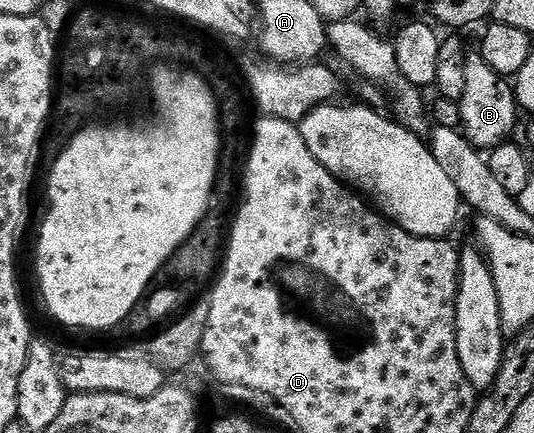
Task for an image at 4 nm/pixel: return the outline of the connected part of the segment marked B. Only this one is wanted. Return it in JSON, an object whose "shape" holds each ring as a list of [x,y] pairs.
{"shape":[[[472,51],[465,56],[464,74],[466,75],[465,90],[460,107],[459,128],[464,138],[481,151],[491,151],[498,145],[505,144],[508,137],[516,129],[516,113],[518,102],[513,86],[505,78],[495,73],[487,63],[480,58],[479,52]]]}

